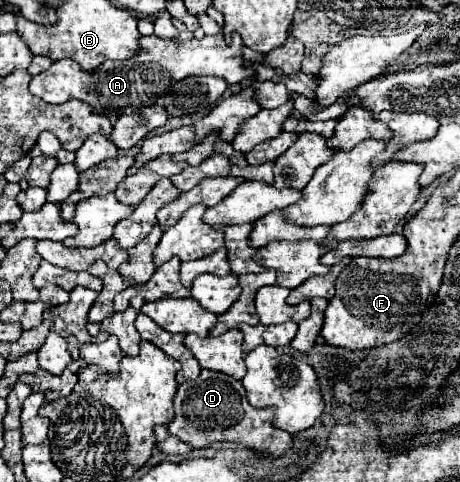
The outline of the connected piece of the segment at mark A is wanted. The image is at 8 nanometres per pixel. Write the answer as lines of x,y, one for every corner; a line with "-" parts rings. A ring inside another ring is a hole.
222,33
218,35
206,35
202,39
192,39
192,41
186,41
186,43
172,43
172,41
166,41
166,39
160,39
156,35
146,35
140,39
140,47
142,51
126,61
104,61
96,71
84,71
80,69
78,63
74,63
72,59
58,59
54,61
54,65
48,69
48,71
42,71
40,75
36,75
30,83
30,93
44,99
46,103
66,103
70,99
80,99
80,101
86,101
94,107
96,113
100,115
106,115
112,123
118,121
120,115
130,115
130,113
136,113
144,107
150,107
154,105
166,91
170,85
174,85
176,81
180,81
182,77
190,77
190,75
214,75
214,77
224,77
230,85
238,85
250,77
256,75
256,71
252,67
246,65
246,61
242,59
242,39
237,35
239,39
233,39
232,44
228,45
222,37

